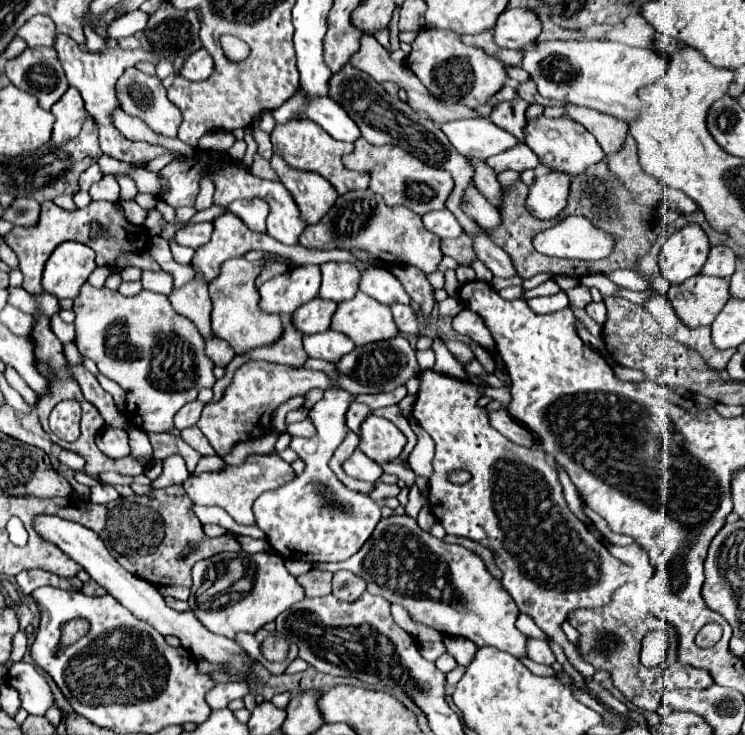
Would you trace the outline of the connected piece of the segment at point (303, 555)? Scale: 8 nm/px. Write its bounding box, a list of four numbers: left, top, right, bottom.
[254,389,380,563]

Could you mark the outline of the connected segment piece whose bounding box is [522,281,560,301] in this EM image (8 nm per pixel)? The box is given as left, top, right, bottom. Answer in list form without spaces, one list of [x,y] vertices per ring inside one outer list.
[[[546,281],[546,283],[542,283],[542,285],[538,285],[536,289],[530,289],[530,291],[526,291],[524,293],[524,301],[528,301],[528,299],[532,299],[532,297],[542,297],[542,295],[554,295],[554,293],[558,293],[560,291],[560,287],[556,285],[556,281]]]

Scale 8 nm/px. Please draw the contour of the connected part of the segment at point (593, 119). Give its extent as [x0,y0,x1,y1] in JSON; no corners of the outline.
[564,103,628,155]

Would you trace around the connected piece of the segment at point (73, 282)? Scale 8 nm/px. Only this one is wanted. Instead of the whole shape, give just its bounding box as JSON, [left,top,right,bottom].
[42,241,96,299]

